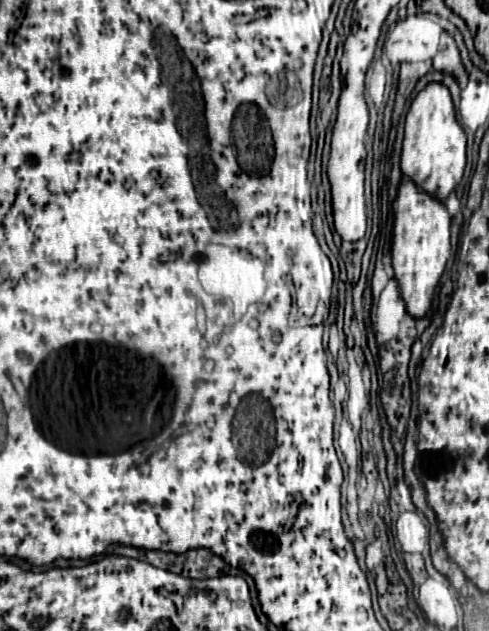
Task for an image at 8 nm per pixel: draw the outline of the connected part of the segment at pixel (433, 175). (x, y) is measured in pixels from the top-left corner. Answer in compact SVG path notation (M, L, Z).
M430 81L410 105L410 111L406 115L406 133L400 167L406 177L414 179L418 187L434 191L438 199L446 199L464 175L466 131L456 117L450 89L442 81Z

